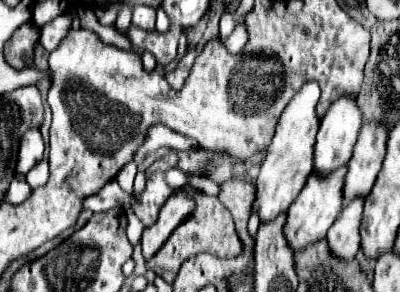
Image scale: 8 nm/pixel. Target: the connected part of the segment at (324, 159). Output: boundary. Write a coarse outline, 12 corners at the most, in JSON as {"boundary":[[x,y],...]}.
{"boundary":[[353,95],[321,119],[315,169],[349,163],[363,115]]}

